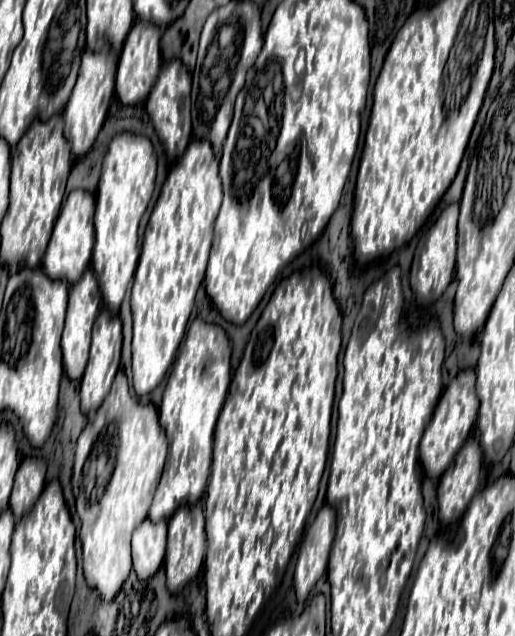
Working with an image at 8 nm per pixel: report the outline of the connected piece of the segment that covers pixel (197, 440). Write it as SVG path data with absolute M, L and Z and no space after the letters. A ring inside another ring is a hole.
M194 319L180 345L162 399L164 411L160 413L160 423L162 427L174 427L174 435L170 435L170 451L150 507L150 521L170 519L178 507L194 505L202 497L212 465L214 427L228 393L230 373L230 343L226 333L216 325Z

